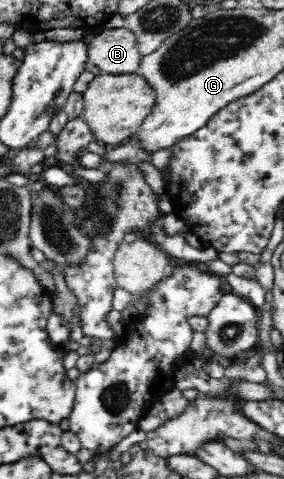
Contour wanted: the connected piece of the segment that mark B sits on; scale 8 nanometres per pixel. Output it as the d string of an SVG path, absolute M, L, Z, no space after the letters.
M126 28L107 29L88 45L88 61L102 74L134 75L143 58L136 35Z

